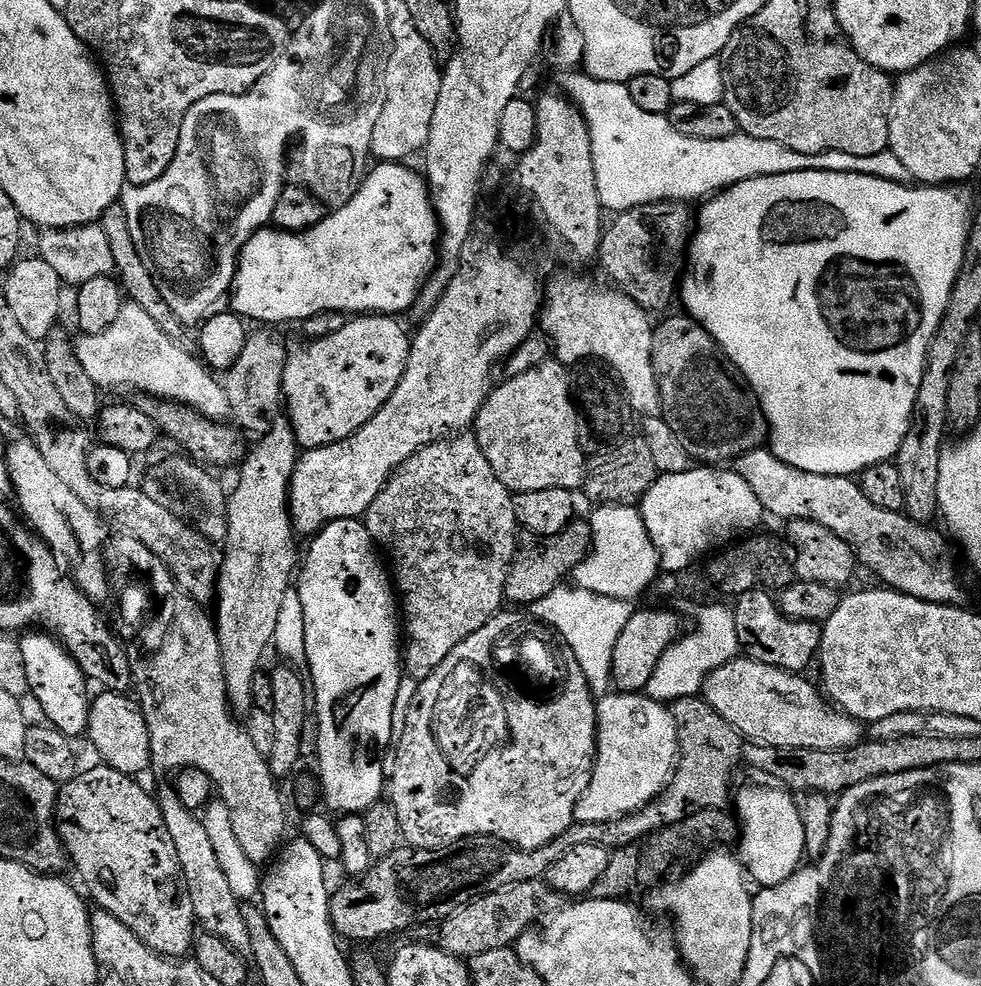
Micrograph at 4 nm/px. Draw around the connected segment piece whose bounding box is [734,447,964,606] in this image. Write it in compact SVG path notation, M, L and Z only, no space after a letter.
M767 447L755 448L742 454L734 462L735 472L746 480L750 490L758 494L758 502L762 502L765 513L769 517L777 516L781 522L790 520L813 520L826 530L838 534L846 540L854 550L857 561L864 564L881 580L881 585L887 586L893 592L901 592L907 596L918 598L931 604L947 604L956 606L961 603L964 588L960 585L960 576L956 573L956 564L952 561L952 548L944 541L945 533L939 532L936 526L919 524L905 516L903 512L881 510L862 494L859 483L847 476L823 476L810 474L806 470L798 470L786 462L779 460Z

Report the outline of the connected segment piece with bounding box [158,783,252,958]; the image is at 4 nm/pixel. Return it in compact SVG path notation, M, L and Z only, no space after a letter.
M171 783L161 786L158 799L166 830L170 830L174 850L178 850L178 862L182 862L184 883L190 890L190 902L194 902L197 925L207 935L222 938L222 942L229 944L239 956L251 957L250 926L246 926L245 909L241 901L236 899L234 890L230 890L226 874L222 874L222 866L218 866L218 858L214 858L214 845L206 835L203 819L182 806L182 798L178 798Z

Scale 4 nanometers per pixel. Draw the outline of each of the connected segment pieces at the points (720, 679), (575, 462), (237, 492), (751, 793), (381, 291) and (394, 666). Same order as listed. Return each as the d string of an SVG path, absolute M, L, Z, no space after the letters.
M737 658L720 668L714 669L704 682L703 699L709 706L734 730L738 730L745 741L756 743L756 746L766 748L801 748L802 750L842 750L852 748L861 743L861 721L847 716L839 708L833 706L826 699L825 693L819 687L816 688L808 681L809 677L804 674L787 672L774 666L766 666L757 660Z
M549 358L542 366L526 370L526 374L508 376L505 384L497 383L480 407L474 425L476 441L482 454L486 454L486 462L490 462L490 470L494 470L498 482L502 482L502 486L506 486L513 494L534 490L566 490L575 493L584 487L586 459L584 448L580 445L580 417L572 398L574 384L568 372L565 365Z
M281 418L274 422L274 426L270 426L268 432L263 433L259 437L260 440L256 445L251 445L250 451L245 455L242 463L239 465L240 477L236 480L236 489L229 491L226 496L226 515L228 517L228 533L222 541L222 559L220 562L220 580L216 584L216 599L214 601L214 623L216 625L216 633L218 634L218 642L222 646L222 660L224 669L226 670L226 686L228 690L228 700L232 703L232 711L236 714L240 712L253 711L252 691L254 690L254 678L256 673L261 671L264 660L264 651L270 648L270 645L276 639L276 631L278 630L278 610L282 610L282 601L285 600L286 594L293 587L294 573L298 568L298 556L296 560L296 540L297 533L292 527L292 516L288 513L288 491L292 485L292 475L296 469L296 463L299 462L302 449L296 440L296 435L292 429L292 422L287 418Z
M780 786L772 788L744 788L735 793L734 808L738 813L738 859L744 866L747 879L760 888L778 886L786 882L795 872L799 872L806 860L806 830L802 826L800 804L793 793Z
M380 162L367 173L360 184L360 189L345 205L335 209L331 214L325 215L318 226L307 228L304 232L281 232L272 226L265 226L256 232L246 242L240 251L240 261L236 267L236 277L232 280L230 289L230 308L237 316L244 317L245 321L257 320L260 326L276 326L272 324L288 324L291 320L303 322L314 318L323 312L342 312L345 314L383 314L396 316L409 308L415 309L416 302L424 291L429 276L438 267L438 245L442 235L440 220L432 205L432 194L427 179L419 171L411 172L409 165L404 162Z
M363 519L330 522L311 537L309 544L312 545L308 548L308 557L305 560L303 557L298 572L298 591L306 622L306 672L314 689L314 728L316 724L322 800L325 805L328 803L329 813L364 814L385 795L386 761L398 728L396 699L400 696L402 677L402 628L398 623L398 596L389 569L377 545L373 544L372 535Z

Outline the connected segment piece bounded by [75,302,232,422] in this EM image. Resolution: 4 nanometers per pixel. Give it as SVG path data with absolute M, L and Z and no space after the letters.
M125 302L118 318L108 329L102 330L102 334L81 335L75 341L75 346L78 360L82 362L86 374L90 374L92 381L101 390L125 388L128 392L144 392L140 394L158 400L171 400L173 404L200 413L207 420L224 422L231 417L230 398L226 398L223 383L193 353L192 357L183 348L183 343L171 340L162 330L162 326L158 326L158 322L154 322L154 318L150 318L150 314L142 310L142 306Z

